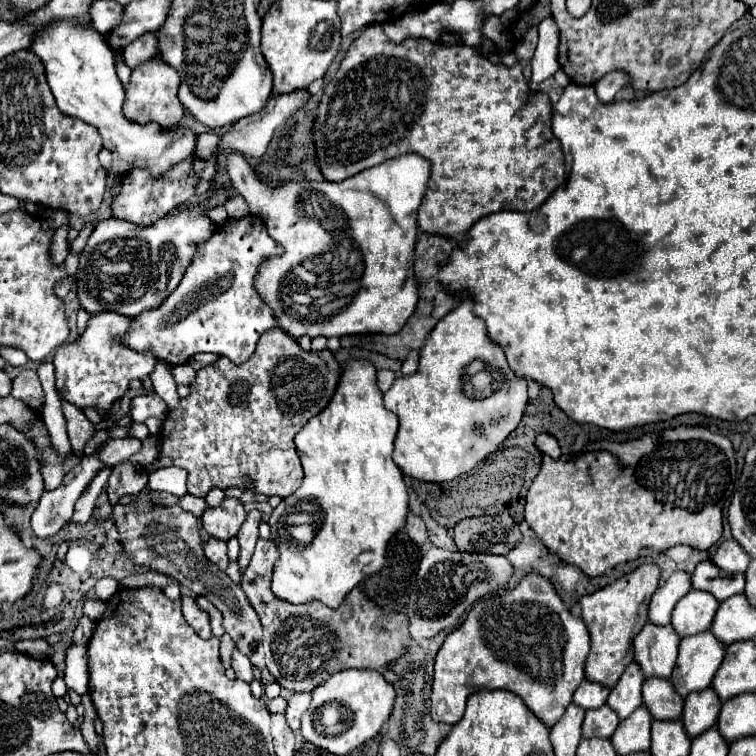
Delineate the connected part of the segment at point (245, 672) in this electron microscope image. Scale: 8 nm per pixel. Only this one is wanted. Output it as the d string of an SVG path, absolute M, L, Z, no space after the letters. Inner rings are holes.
M233 648L231 666L233 666L233 670L235 670L235 674L237 674L239 680L245 680L245 682L253 680L253 666L251 666L249 658L245 654L241 654L237 648Z

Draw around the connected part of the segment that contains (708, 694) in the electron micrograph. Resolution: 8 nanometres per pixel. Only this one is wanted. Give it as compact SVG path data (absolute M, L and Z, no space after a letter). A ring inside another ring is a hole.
M707 686L703 692L691 692L691 696L685 698L685 708L683 708L683 722L687 734L695 738L705 730L709 730L717 722L719 710L721 710L721 700L711 686Z

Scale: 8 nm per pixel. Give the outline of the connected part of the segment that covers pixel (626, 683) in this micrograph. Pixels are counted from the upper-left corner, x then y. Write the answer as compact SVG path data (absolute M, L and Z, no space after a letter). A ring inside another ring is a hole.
M631 662L623 672L623 676L619 678L619 682L615 684L615 688L611 690L607 704L619 714L621 720L631 716L643 704L643 698L641 698L643 680L645 680L645 674L641 666L637 662Z

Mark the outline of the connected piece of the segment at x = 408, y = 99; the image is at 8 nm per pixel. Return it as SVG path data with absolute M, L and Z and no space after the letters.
M371 24L365 28L365 32L349 46L345 52L343 62L339 64L339 70L329 80L329 84L323 88L323 98L317 106L315 122L313 122L313 144L315 144L315 156L317 166L323 172L323 178L329 182L341 182L355 174L359 174L365 168L371 168L383 160L401 156L401 154L421 154L431 162L431 176L427 184L427 192L423 196L423 202L417 212L417 226L435 236L455 236L461 232L467 232L479 218L491 212L499 210L517 210L517 212L531 212L539 208L563 182L565 182L565 162L559 140L553 136L551 130L551 104L547 94L537 94L537 100L529 100L529 84L523 78L521 66L515 64L513 68L507 68L503 64L493 64L485 56L481 56L475 48L467 44L441 44L431 42L427 38L407 38L401 44L391 42L383 28L379 24Z

